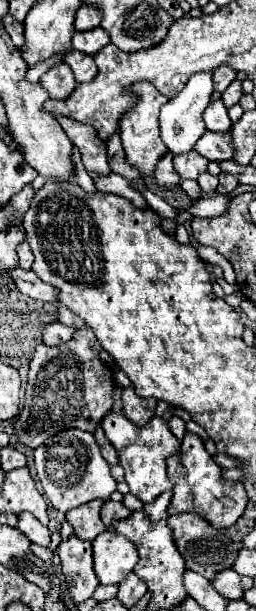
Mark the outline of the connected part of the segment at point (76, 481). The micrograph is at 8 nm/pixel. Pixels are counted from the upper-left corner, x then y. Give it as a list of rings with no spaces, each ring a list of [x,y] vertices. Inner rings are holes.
[[[78,428],[62,430],[50,436],[42,448],[34,450],[34,464],[46,498],[60,512],[68,512],[96,498],[108,500],[108,496],[116,490],[116,480],[110,476],[110,464],[102,458],[94,436]]]

